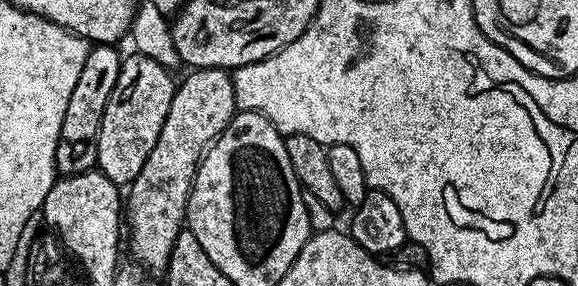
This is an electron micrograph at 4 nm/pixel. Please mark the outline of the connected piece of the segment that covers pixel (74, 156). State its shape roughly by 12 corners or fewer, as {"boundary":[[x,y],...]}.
{"boundary":[[89,46],[54,153],[61,176],[96,167],[121,52]]}

